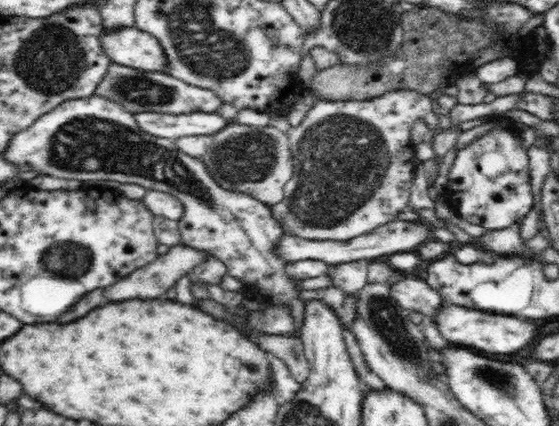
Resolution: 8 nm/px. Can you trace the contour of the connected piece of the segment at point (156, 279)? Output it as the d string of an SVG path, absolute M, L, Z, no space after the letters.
M185 243L178 244L178 246L172 246L169 248L165 255L159 255L156 260L146 264L142 268L138 268L130 274L120 277L114 286L106 288L106 294L104 298L108 302L122 302L122 300L132 300L132 298L138 298L138 300L154 300L154 298L164 297L166 290L175 286L175 282L184 276L184 274L190 274L191 270L199 262L205 261L211 256L211 252L205 250L198 250L192 246L186 246Z

